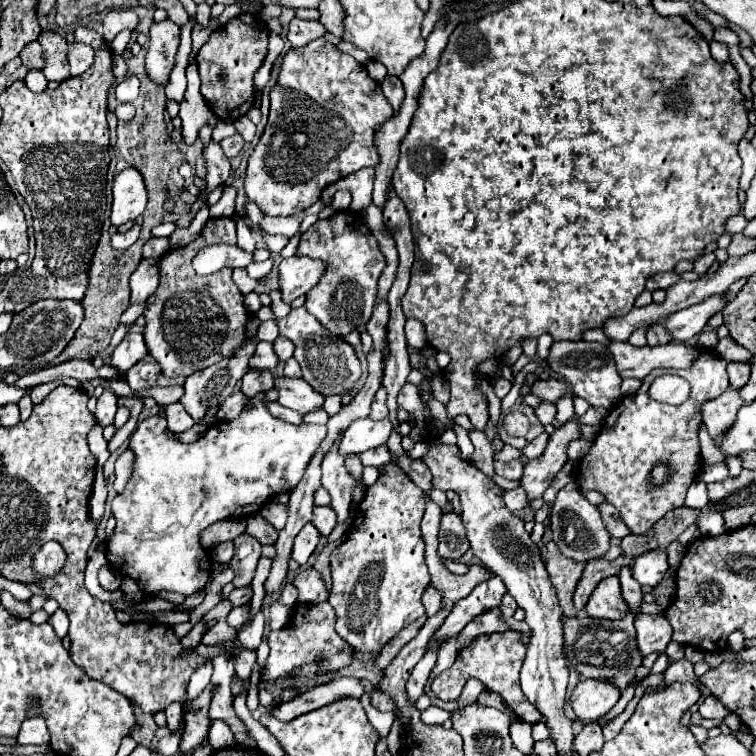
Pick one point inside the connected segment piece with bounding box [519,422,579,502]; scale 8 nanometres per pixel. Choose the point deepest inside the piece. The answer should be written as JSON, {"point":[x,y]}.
{"point":[538,474]}

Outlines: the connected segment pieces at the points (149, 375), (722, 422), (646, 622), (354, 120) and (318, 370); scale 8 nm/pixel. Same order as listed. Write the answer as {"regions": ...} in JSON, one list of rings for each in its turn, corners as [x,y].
{"regions":[[[[147,356],[125,374],[125,380],[131,386],[131,390],[143,390],[143,388],[149,388],[155,384],[159,372],[161,372],[159,364],[151,356]]],[[[727,390],[719,398],[707,400],[701,404],[701,416],[711,436],[721,436],[729,424],[733,424],[733,416],[737,414],[737,408],[743,406],[743,400],[737,396],[737,390]]],[[[637,614],[635,616],[637,630],[637,648],[641,656],[649,656],[651,652],[665,652],[673,628],[663,614]]],[[[323,38],[309,42],[305,48],[289,50],[283,56],[277,84],[271,88],[271,112],[265,132],[247,162],[245,192],[265,214],[291,216],[313,206],[321,192],[337,180],[377,164],[373,152],[373,132],[381,120],[393,114],[389,100],[383,96],[379,82],[371,80],[365,66],[355,62],[349,54],[339,52]]],[[[261,306],[257,312],[259,320],[273,320],[279,326],[279,334],[289,338],[295,344],[295,360],[299,362],[301,370],[303,370],[303,378],[311,384],[311,388],[323,396],[333,396],[333,394],[349,394],[355,390],[359,378],[361,378],[361,364],[359,358],[353,350],[353,346],[349,346],[345,340],[327,334],[329,330],[325,330],[315,316],[311,316],[309,312],[305,312],[305,308],[297,308],[291,310],[287,314],[287,318],[277,320],[271,306]]]]}

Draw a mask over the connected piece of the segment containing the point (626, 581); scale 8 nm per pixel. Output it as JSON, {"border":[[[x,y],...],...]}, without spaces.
{"border":[[[623,566],[617,576],[619,576],[619,582],[621,582],[623,600],[633,608],[633,614],[637,614],[639,602],[641,602],[641,584],[637,584],[637,580],[633,580],[629,566]]]}

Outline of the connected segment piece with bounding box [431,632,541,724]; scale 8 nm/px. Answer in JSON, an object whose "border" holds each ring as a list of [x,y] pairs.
{"border":[[[495,632],[493,636],[479,636],[469,648],[465,648],[465,652],[461,652],[461,658],[457,658],[457,664],[453,664],[453,668],[445,670],[433,680],[431,690],[435,692],[437,698],[449,702],[461,694],[467,678],[477,678],[489,690],[501,694],[517,718],[533,724],[541,720],[541,712],[537,712],[537,708],[523,696],[519,688],[519,670],[523,660],[525,660],[525,646],[517,640],[515,632]]]}

